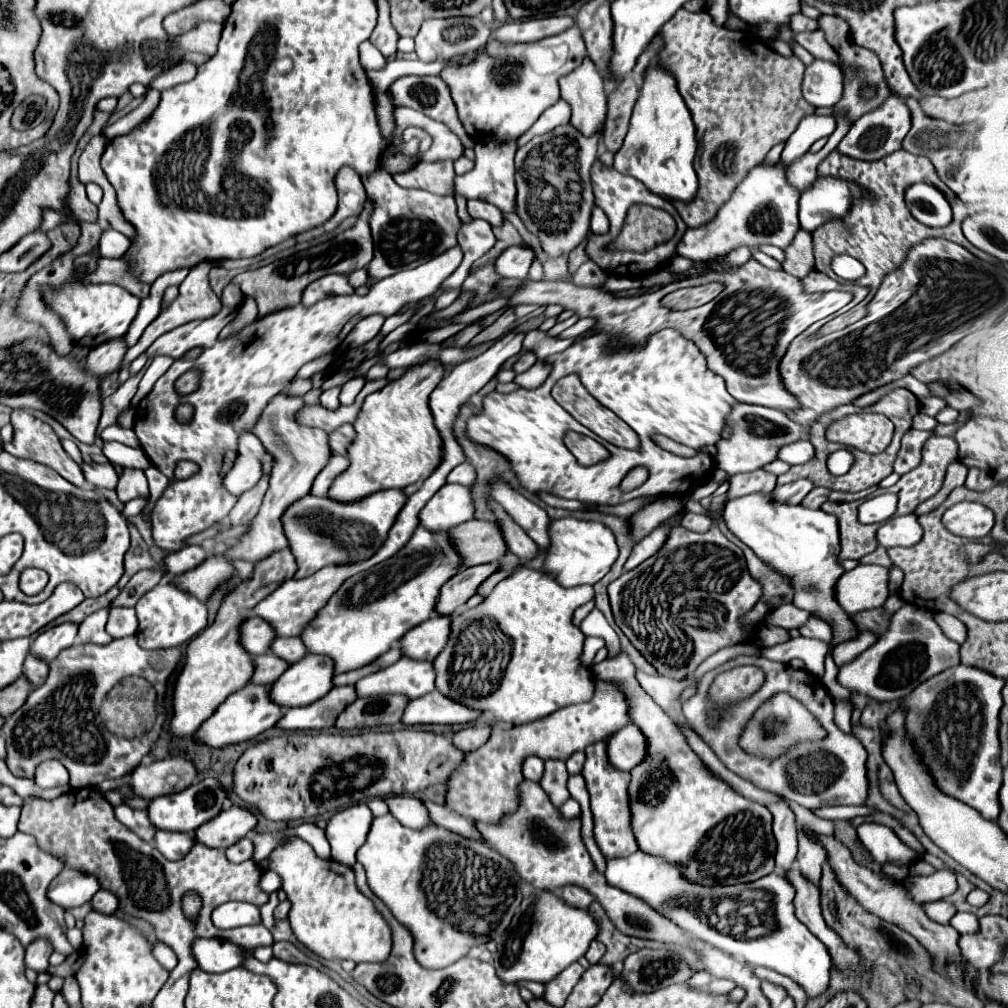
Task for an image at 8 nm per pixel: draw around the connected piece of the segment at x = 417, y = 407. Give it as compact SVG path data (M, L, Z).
M427 359L409 367L399 379L389 381L383 389L365 397L355 421L357 437L347 451L351 465L333 483L329 497L355 501L379 489L403 489L411 483L423 481L425 475L431 475L431 471L439 465L441 439L429 411L429 395L445 375L441 361Z

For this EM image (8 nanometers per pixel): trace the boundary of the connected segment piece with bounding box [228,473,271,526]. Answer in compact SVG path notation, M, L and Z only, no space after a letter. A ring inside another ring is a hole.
M265 473L261 477L261 481L251 491L247 491L239 497L239 501L235 503L235 507L231 509L231 513L228 515L232 526L247 525L257 515L257 511L261 507L261 501L263 501L263 497L267 493L267 487L269 487L269 479L271 479L271 475Z

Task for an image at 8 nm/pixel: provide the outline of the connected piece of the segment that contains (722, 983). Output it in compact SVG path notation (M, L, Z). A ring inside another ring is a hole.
M721 979L711 982L709 984L708 991L712 994L718 994L718 995L727 994L730 993L735 987L736 984L733 981Z

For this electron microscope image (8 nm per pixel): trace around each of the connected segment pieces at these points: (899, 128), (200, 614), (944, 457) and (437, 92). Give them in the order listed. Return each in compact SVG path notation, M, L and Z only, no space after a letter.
M889 97L879 109L875 109L873 113L863 115L861 119L857 119L849 133L843 137L843 141L839 143L839 151L843 155L849 155L853 159L863 159L863 161L875 161L881 159L897 149L901 149L901 141L907 135L907 131L911 129L911 115L909 109L903 101L899 101L897 97Z
M159 583L151 591L147 591L135 605L135 611L139 619L139 643L145 649L167 649L187 643L195 635L199 635L209 623L207 607L199 603L199 599L187 595L187 591L179 591L179 587L171 583Z
M929 437L923 447L921 465L891 487L891 493L899 495L895 517L915 513L919 503L933 497L943 487L947 467L957 461L957 457L959 453L953 437Z
M399 77L395 83L391 83L387 95L395 105L417 109L427 117L445 123L461 139L465 148L474 148L476 143L463 129L449 87L443 85L441 77Z

